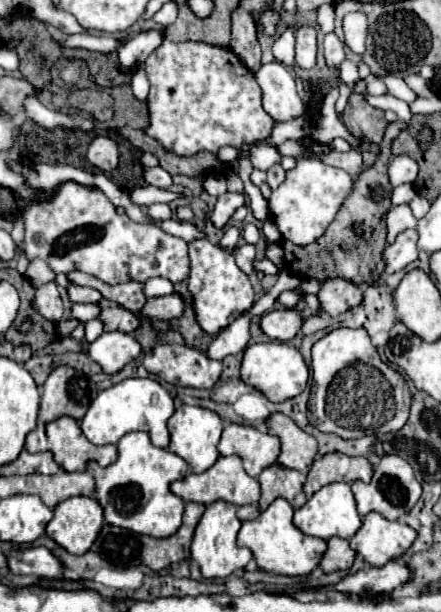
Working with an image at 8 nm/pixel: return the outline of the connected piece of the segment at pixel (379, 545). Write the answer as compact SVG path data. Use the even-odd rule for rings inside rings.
M369 513L361 529L351 537L351 549L365 557L373 567L383 567L387 561L401 557L417 533L401 521L389 521L379 513Z

